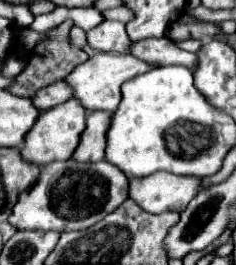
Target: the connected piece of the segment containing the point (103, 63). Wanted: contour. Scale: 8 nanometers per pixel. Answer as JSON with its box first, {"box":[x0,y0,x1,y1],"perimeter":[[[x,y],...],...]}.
{"box":[66,52,152,112],"perimeter":[[[98,52],[92,58],[88,58],[84,64],[80,64],[78,68],[74,68],[70,72],[70,76],[66,76],[66,82],[72,88],[72,98],[78,100],[88,112],[96,112],[96,110],[108,110],[114,112],[120,104],[120,86],[138,76],[152,70],[150,64],[134,58],[134,56],[118,56],[118,54],[104,54]]]}

